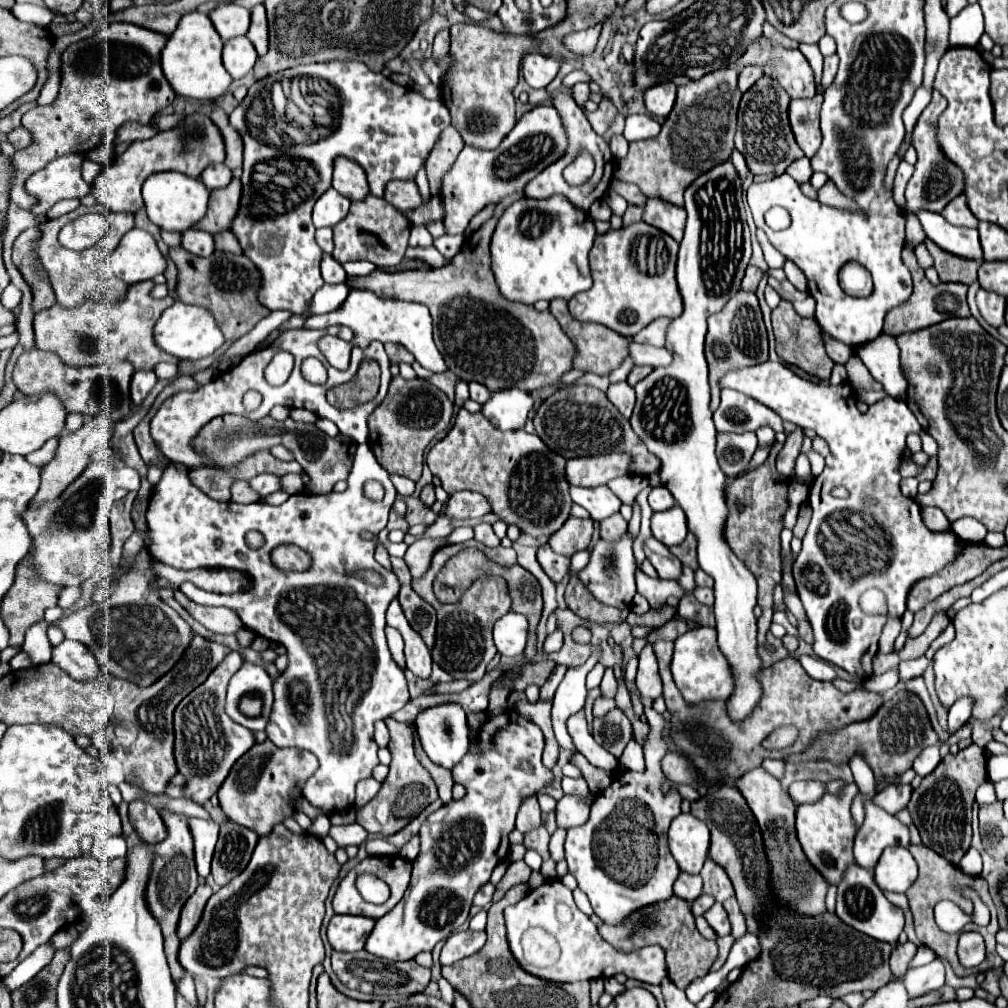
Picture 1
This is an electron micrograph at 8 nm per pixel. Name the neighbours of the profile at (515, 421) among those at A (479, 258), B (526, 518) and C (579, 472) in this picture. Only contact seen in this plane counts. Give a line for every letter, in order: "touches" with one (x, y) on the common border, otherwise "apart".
A: touches (511, 388)
B: touches (496, 427)
C: apart

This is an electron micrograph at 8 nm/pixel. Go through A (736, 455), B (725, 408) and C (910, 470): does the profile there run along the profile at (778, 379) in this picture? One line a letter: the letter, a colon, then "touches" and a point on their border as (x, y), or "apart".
A: apart
B: touches (755, 400)
C: touches (898, 468)

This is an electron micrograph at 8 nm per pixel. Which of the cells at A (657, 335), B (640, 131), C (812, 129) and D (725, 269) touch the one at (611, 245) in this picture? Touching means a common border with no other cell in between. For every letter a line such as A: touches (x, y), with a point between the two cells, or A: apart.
A: touches (650, 323)
B: apart
C: apart
D: touches (677, 284)

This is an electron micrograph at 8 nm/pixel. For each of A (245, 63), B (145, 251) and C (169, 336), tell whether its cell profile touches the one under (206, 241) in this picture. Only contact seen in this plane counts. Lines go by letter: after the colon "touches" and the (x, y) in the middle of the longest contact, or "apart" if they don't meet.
A: apart
B: apart
C: apart

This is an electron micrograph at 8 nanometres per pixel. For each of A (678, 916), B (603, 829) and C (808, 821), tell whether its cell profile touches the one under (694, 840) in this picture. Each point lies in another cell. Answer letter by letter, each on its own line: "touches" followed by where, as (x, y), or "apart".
A: apart
B: touches (668, 845)
C: apart

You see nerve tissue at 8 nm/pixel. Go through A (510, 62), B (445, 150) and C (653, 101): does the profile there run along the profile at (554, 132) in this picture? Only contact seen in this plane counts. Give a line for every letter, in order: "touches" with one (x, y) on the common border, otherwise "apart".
A: touches (497, 146)
B: touches (448, 169)
C: apart

